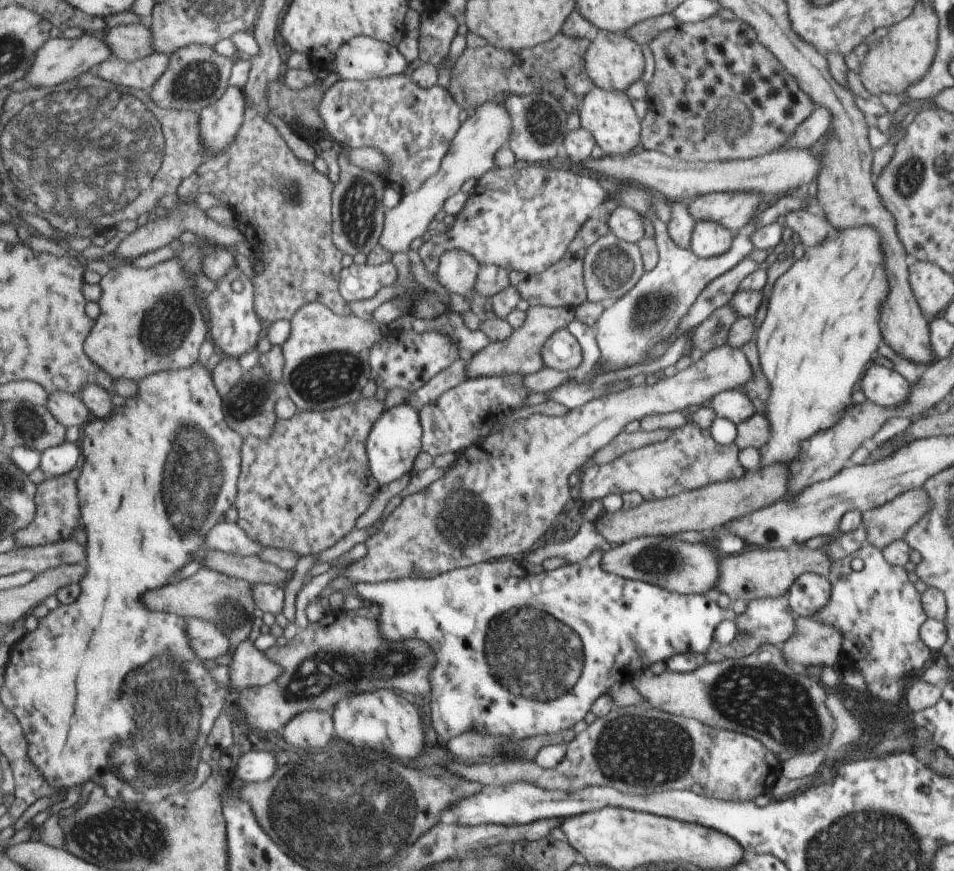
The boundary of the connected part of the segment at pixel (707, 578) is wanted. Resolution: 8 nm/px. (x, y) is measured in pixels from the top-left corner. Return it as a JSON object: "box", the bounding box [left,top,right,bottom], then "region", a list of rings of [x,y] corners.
{"box":[601,537,720,595],"region":[[[638,537],[604,552],[601,565],[625,579],[644,581],[681,595],[713,593],[717,584],[720,556],[704,543],[687,543],[670,537]]]}

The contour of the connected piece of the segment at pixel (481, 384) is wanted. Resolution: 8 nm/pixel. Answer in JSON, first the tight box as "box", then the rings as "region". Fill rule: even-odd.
{"box":[421,373,530,457],"region":[[[506,373],[493,377],[472,377],[447,390],[434,402],[421,408],[421,421],[425,428],[423,451],[436,457],[447,452],[459,453],[491,434],[502,418],[526,405],[530,395],[525,385],[526,375]]]}

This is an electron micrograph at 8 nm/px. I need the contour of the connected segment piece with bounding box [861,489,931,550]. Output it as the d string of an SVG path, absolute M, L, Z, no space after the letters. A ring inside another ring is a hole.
M912 489L904 494L898 495L892 501L888 501L881 507L867 510L861 515L863 526L867 530L867 542L882 550L886 545L902 539L906 531L919 521L919 518L928 512L931 502L924 489Z

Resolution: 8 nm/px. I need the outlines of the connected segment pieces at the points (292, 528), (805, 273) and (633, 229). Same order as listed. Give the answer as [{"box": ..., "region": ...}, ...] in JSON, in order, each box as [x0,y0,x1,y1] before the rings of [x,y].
[{"box":[237,397,384,557],"region":[[[376,397],[362,398],[361,401],[354,404],[338,407],[329,411],[302,411],[294,418],[281,419],[278,421],[274,434],[267,439],[263,438],[246,438],[246,446],[244,446],[244,474],[242,474],[242,494],[237,499],[237,510],[239,513],[240,526],[248,532],[250,538],[263,544],[265,547],[277,549],[286,549],[298,553],[300,557],[310,556],[310,554],[322,554],[324,550],[336,546],[342,538],[346,538],[352,530],[354,524],[358,520],[358,516],[362,516],[368,506],[372,504],[372,492],[378,488],[378,481],[374,478],[371,470],[368,450],[366,448],[368,436],[372,432],[374,424],[380,420],[381,414],[384,412],[384,403],[377,400]]]},{"box":[756,225,890,468],"region":[[[872,225],[839,231],[835,228],[820,244],[805,247],[802,258],[796,259],[776,280],[756,341],[761,366],[766,366],[766,378],[774,382],[774,394],[770,394],[770,410],[766,414],[772,436],[758,449],[762,455],[762,468],[774,463],[790,464],[801,453],[804,440],[818,430],[825,431],[834,426],[845,408],[852,404],[850,396],[854,386],[865,374],[868,362],[880,346],[882,308],[890,292],[881,234]]]},{"box":[605,205,644,243],"region":[[[624,205],[614,206],[605,219],[609,223],[610,232],[620,240],[638,243],[644,237],[641,214],[633,208]]]}]

